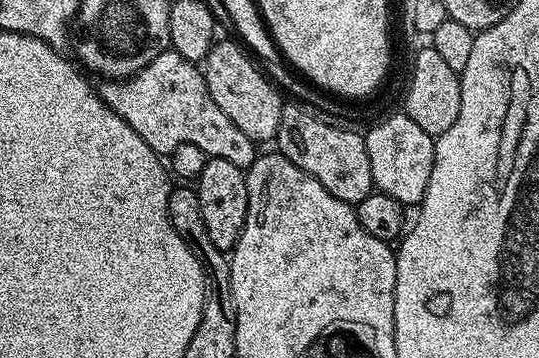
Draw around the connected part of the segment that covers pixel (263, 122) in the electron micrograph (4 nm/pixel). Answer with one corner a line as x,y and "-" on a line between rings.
214,42
213,48
207,53
203,61
207,89
215,105
219,105
219,109
223,109
223,113
227,113
227,117
231,117
231,121
235,121
235,125
239,125
239,129
243,129
243,133
247,133
247,137
251,137
254,143
272,144
276,140
281,120
282,92
258,66
254,56
240,42
232,42

